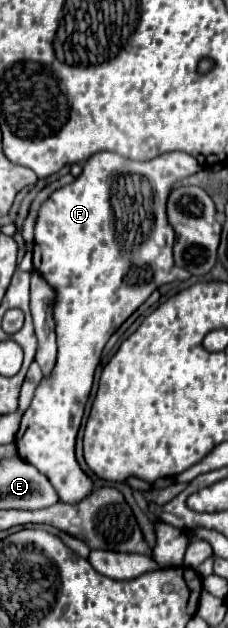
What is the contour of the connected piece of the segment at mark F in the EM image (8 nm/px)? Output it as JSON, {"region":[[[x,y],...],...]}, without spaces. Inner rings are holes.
{"region":[[[104,151],[92,155],[84,165],[82,175],[74,183],[52,193],[40,207],[34,229],[34,269],[46,279],[56,295],[54,325],[58,339],[58,361],[52,375],[42,379],[30,407],[24,411],[16,445],[22,461],[44,473],[64,503],[72,505],[86,499],[94,491],[92,479],[80,469],[74,457],[74,443],[84,415],[84,405],[92,389],[94,371],[100,363],[100,353],[106,341],[152,295],[154,289],[190,277],[190,273],[178,269],[172,259],[174,229],[166,221],[166,201],[178,181],[198,173],[200,169],[202,165],[192,155],[180,151],[164,153],[142,163]]]}

